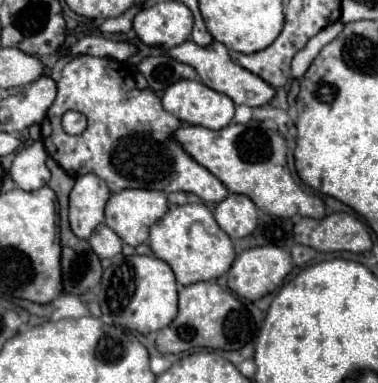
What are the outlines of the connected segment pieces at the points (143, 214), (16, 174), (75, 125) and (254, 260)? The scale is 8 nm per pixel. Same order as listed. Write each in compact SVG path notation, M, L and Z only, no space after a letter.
M122 189L106 203L106 225L128 245L148 239L148 227L166 213L166 193L150 189Z
M42 141L20 149L12 161L12 179L24 191L36 191L50 181L50 171L46 167L46 149Z
M68 111L66 117L62 117L62 127L68 135L80 135L88 127L88 121L78 111Z
M262 245L242 251L228 271L228 287L256 301L272 293L292 269L292 257L278 245Z

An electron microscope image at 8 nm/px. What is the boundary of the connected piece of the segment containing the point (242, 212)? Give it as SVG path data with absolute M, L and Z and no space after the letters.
M230 193L214 209L214 219L232 239L242 239L250 235L258 223L256 205L238 193Z

